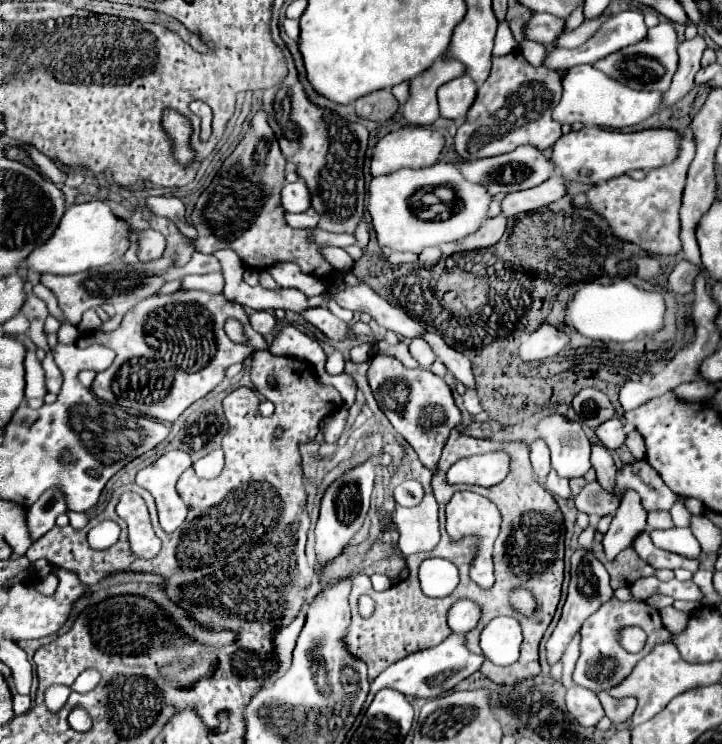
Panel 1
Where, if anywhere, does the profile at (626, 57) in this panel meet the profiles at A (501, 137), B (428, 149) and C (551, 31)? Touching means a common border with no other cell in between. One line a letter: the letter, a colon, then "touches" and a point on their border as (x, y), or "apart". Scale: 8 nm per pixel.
A: apart
B: apart
C: apart

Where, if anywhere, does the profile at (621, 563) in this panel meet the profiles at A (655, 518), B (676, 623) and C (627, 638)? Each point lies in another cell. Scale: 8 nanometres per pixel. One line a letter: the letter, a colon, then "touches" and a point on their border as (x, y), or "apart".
A: apart
B: apart
C: apart

